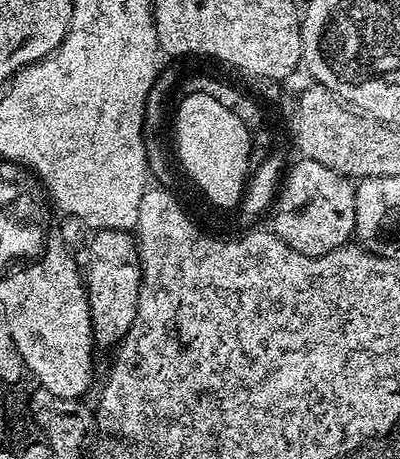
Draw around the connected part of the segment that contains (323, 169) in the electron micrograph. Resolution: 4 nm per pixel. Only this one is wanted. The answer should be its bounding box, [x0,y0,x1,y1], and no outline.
[271,157,355,255]

